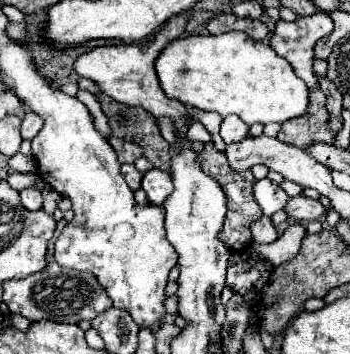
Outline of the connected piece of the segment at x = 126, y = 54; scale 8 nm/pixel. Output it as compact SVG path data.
M153 36L149 42L141 42L141 44L119 44L119 46L99 46L89 50L87 54L79 56L75 62L75 72L81 78L89 78L95 84L99 84L99 88L111 96L113 100L127 104L127 106L141 106L143 110L147 110L149 114L153 114L155 118L159 116L167 116L171 118L175 124L191 124L193 120L201 122L207 132L211 134L211 138L215 147L219 151L225 149L225 142L219 134L223 116L217 112L205 112L205 110L197 110L197 108L189 108L181 102L173 102L167 100L167 96L161 92L159 88L159 80L155 76L155 58L159 56L159 52L165 48L167 40L161 36Z

